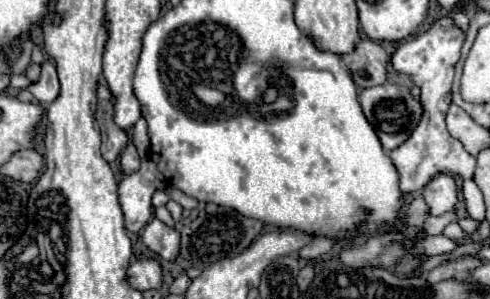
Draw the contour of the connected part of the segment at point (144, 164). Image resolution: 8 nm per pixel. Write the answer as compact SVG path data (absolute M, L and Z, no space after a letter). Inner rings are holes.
M151 159L141 161L141 169L119 183L119 203L125 213L125 227L131 233L141 231L153 215L151 197L167 185L165 177Z

